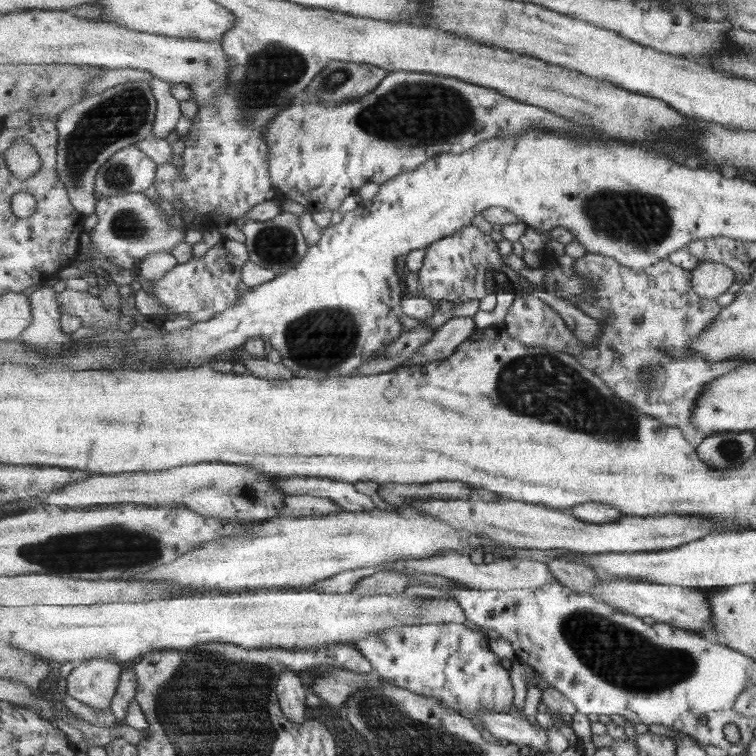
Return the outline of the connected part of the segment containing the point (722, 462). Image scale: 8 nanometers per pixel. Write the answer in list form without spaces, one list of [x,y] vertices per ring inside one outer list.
[[[725,431],[704,438],[697,447],[700,460],[712,468],[741,468],[755,454],[752,432]]]

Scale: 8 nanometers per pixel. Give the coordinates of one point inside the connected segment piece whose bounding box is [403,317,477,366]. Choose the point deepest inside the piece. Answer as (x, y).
(448, 337)

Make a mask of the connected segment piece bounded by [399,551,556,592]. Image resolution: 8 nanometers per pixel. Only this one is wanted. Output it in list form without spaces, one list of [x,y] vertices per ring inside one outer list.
[[[445,551],[445,553],[439,553],[439,555],[429,559],[401,561],[399,565],[420,574],[426,573],[453,580],[463,587],[473,590],[515,591],[518,589],[531,589],[539,592],[548,583],[556,582],[547,563],[533,562],[526,559],[519,561],[517,559],[497,558],[491,564],[473,564],[468,555],[463,555],[463,553],[457,551]]]

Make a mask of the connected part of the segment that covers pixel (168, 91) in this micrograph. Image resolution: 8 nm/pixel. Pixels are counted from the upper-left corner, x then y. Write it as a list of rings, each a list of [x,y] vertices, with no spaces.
[[[158,77],[150,83],[158,102],[158,112],[153,134],[159,138],[167,138],[175,130],[179,118],[183,116],[181,114],[181,106],[179,106],[179,101],[173,97],[172,83],[163,81]]]

